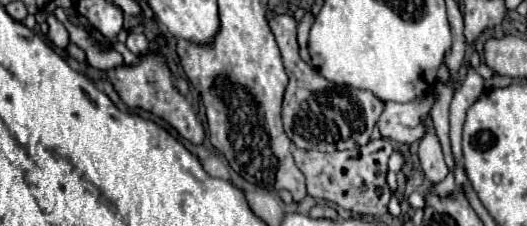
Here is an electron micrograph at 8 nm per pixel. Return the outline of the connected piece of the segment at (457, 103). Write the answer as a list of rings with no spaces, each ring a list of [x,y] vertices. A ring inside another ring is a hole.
[[[468,69],[466,79],[458,87],[450,103],[450,143],[452,143],[452,155],[456,163],[460,163],[462,159],[460,143],[462,143],[462,125],[464,125],[466,109],[480,97],[482,91],[484,91],[484,79],[474,69]]]

